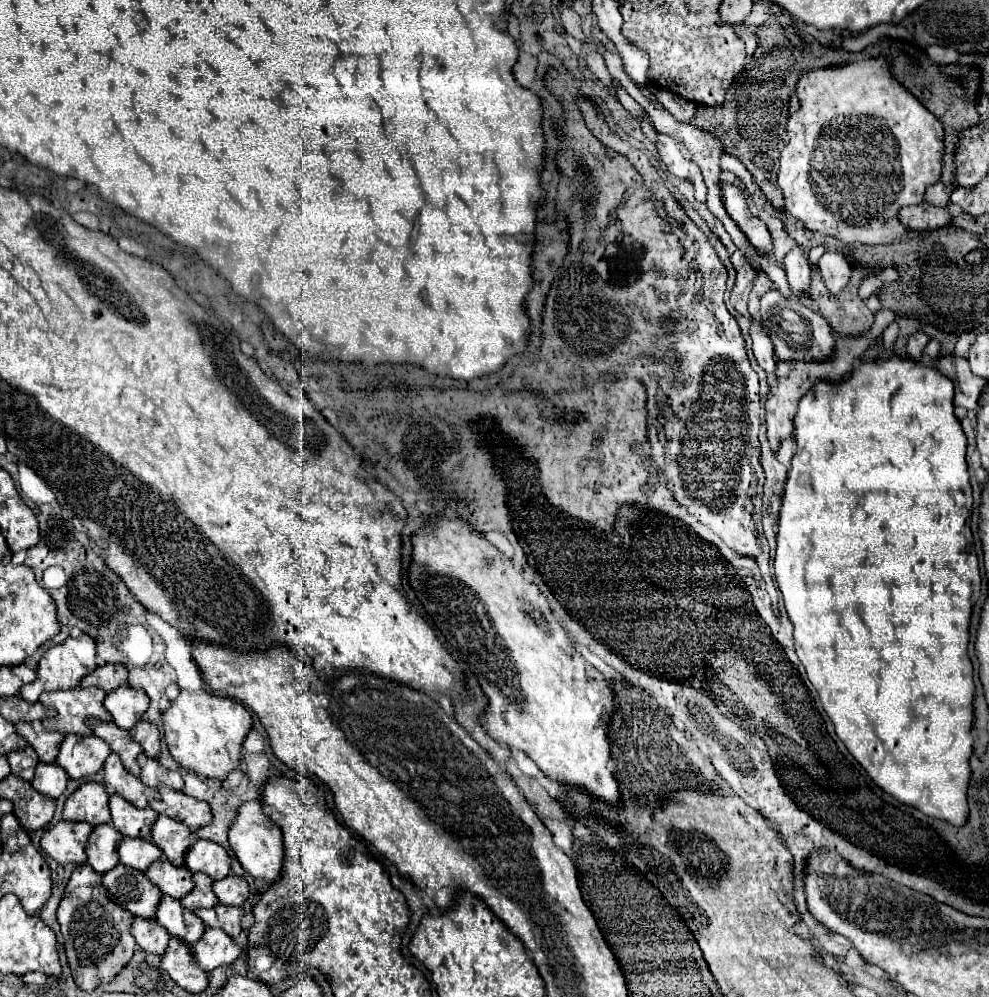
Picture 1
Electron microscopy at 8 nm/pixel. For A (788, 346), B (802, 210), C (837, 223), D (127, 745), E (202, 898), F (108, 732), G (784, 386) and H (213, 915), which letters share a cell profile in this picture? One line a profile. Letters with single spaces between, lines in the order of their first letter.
A
B C
D F
E
G
H

